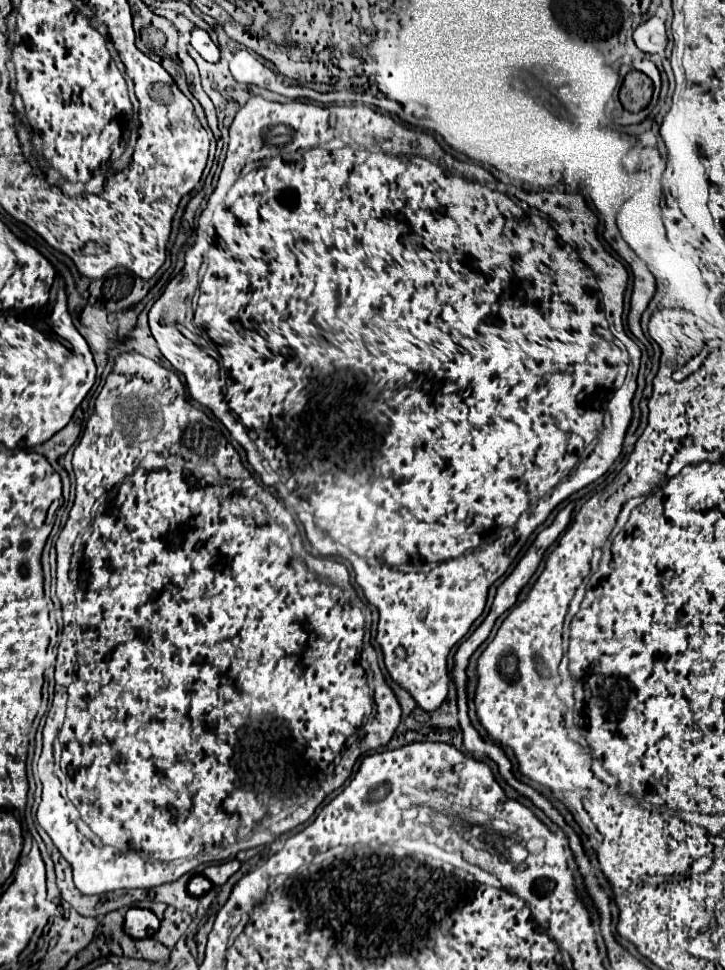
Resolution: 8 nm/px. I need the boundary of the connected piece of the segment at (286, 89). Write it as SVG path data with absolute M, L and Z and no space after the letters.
M247 49L235 51L229 67L231 67L233 77L239 83L255 83L259 87L277 91L277 93L291 97L291 99L311 99L317 103L329 103L329 93L319 93L315 89L293 85L293 83L285 81L285 77L281 77L271 67L267 67L263 61L253 57Z

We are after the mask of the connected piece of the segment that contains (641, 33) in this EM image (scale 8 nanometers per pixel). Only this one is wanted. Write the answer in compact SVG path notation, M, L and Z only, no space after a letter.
M651 17L649 21L641 23L635 29L635 45L645 53L665 53L667 35L665 35L665 23L659 17Z

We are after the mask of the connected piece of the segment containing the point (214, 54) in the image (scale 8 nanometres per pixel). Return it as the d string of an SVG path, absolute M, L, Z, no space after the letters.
M195 29L191 33L191 45L195 47L195 51L209 63L217 63L221 59L219 55L219 47L211 41L211 37L207 35L207 31L203 29Z

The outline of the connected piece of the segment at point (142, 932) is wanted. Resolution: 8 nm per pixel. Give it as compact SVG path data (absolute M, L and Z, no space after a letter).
M131 907L125 915L125 933L131 935L133 939L147 939L153 937L159 929L157 915L149 909L141 907Z

